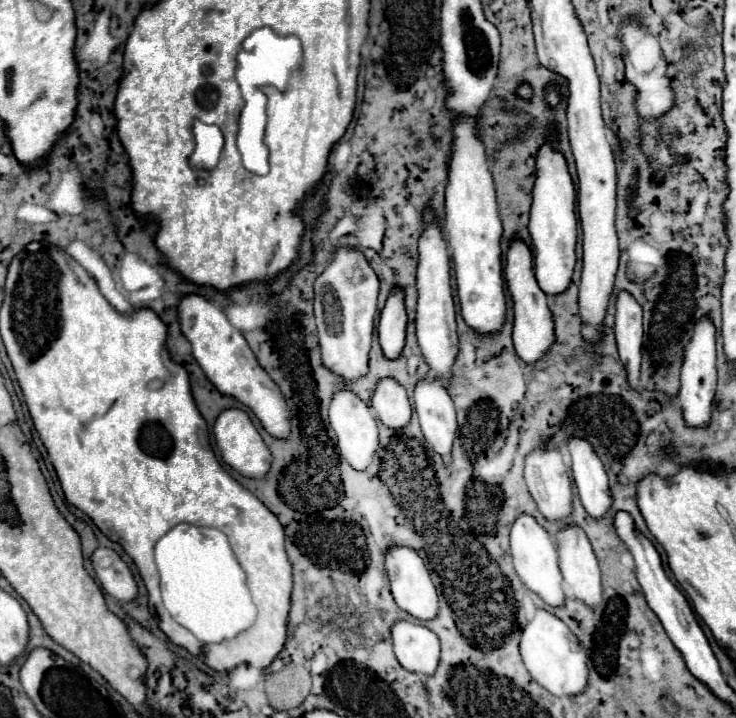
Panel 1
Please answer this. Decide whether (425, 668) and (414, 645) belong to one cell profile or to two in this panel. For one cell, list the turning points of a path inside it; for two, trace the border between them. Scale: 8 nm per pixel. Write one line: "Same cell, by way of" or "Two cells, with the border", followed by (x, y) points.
Same cell, by way of (425, 657)

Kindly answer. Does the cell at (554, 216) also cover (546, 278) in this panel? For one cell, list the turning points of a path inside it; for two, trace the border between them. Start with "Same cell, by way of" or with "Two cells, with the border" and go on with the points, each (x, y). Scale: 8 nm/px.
Same cell, by way of (554, 238)

